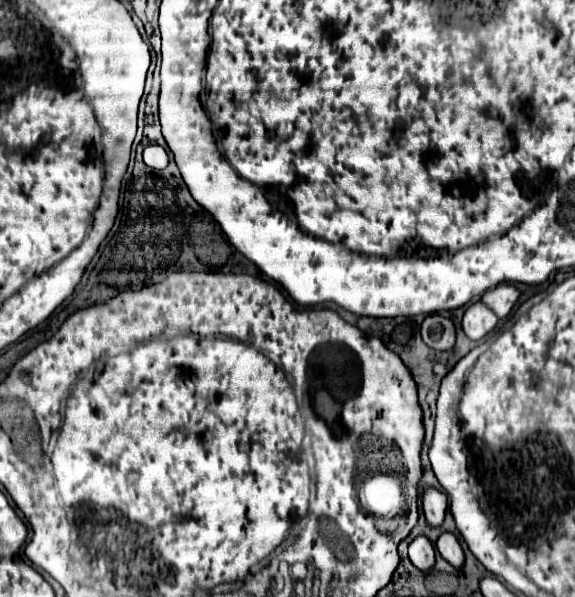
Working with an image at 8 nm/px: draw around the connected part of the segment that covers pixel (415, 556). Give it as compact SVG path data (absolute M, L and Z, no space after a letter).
M416 536L408 544L408 558L418 570L430 570L434 566L434 544L426 536Z

